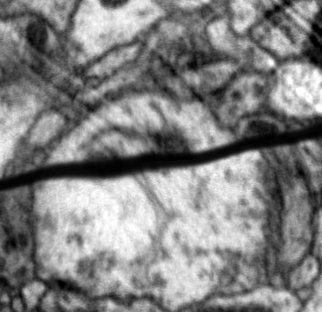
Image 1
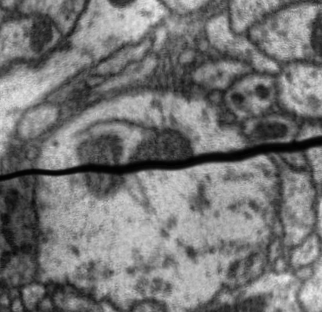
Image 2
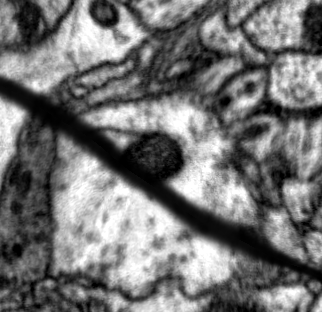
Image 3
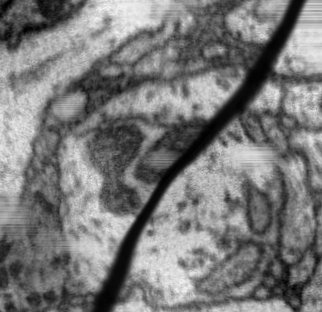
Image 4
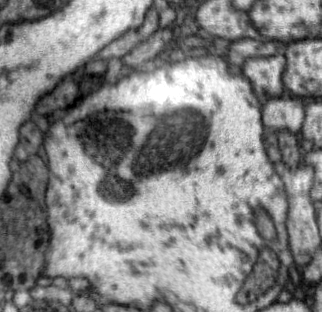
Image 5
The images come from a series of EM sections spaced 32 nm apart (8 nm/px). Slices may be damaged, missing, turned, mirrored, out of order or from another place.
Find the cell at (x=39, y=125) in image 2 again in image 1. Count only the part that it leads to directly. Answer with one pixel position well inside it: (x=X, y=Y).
(x=51, y=125)

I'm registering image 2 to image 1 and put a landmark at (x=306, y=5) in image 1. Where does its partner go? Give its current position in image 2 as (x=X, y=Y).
(x=303, y=11)

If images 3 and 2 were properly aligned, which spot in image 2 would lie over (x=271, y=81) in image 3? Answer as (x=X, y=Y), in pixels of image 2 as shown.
(x=283, y=87)

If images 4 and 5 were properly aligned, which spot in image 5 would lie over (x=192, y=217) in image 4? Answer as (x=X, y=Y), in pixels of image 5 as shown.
(x=209, y=233)

